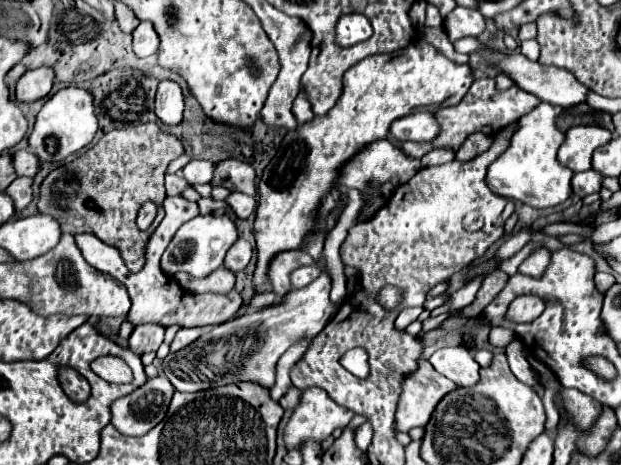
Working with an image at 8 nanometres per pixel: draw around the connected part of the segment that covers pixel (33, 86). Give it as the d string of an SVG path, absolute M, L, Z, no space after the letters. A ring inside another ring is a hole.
M39 67L33 71L27 71L17 81L17 101L37 101L49 95L53 87L53 69L51 67Z

